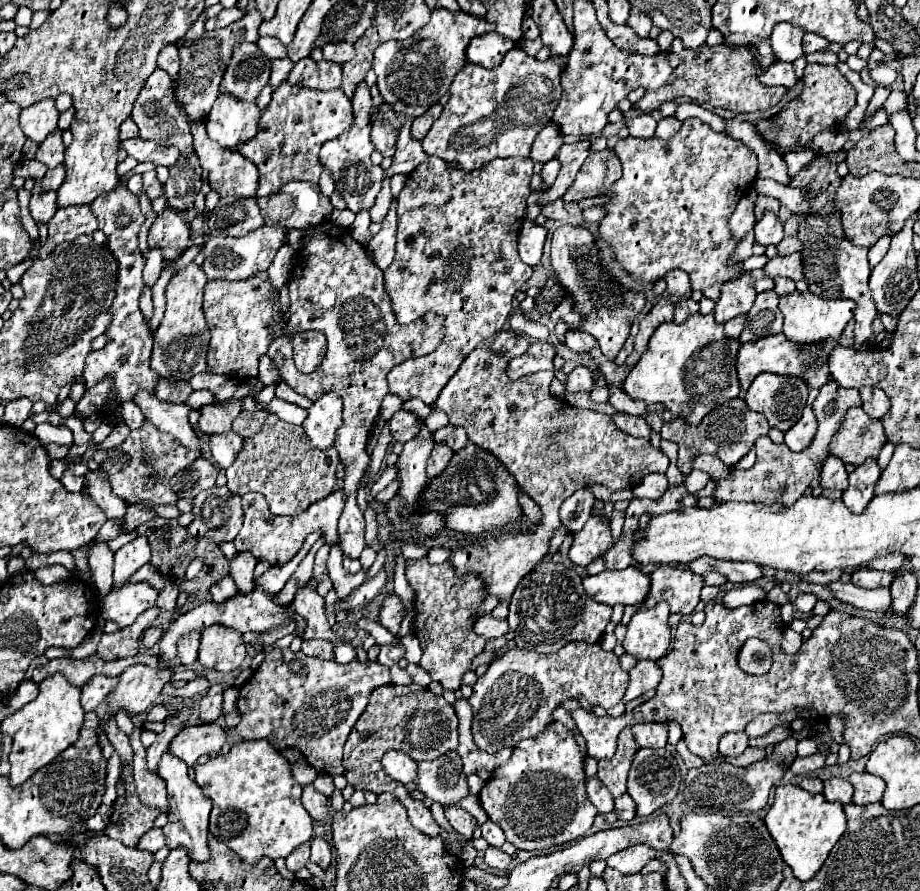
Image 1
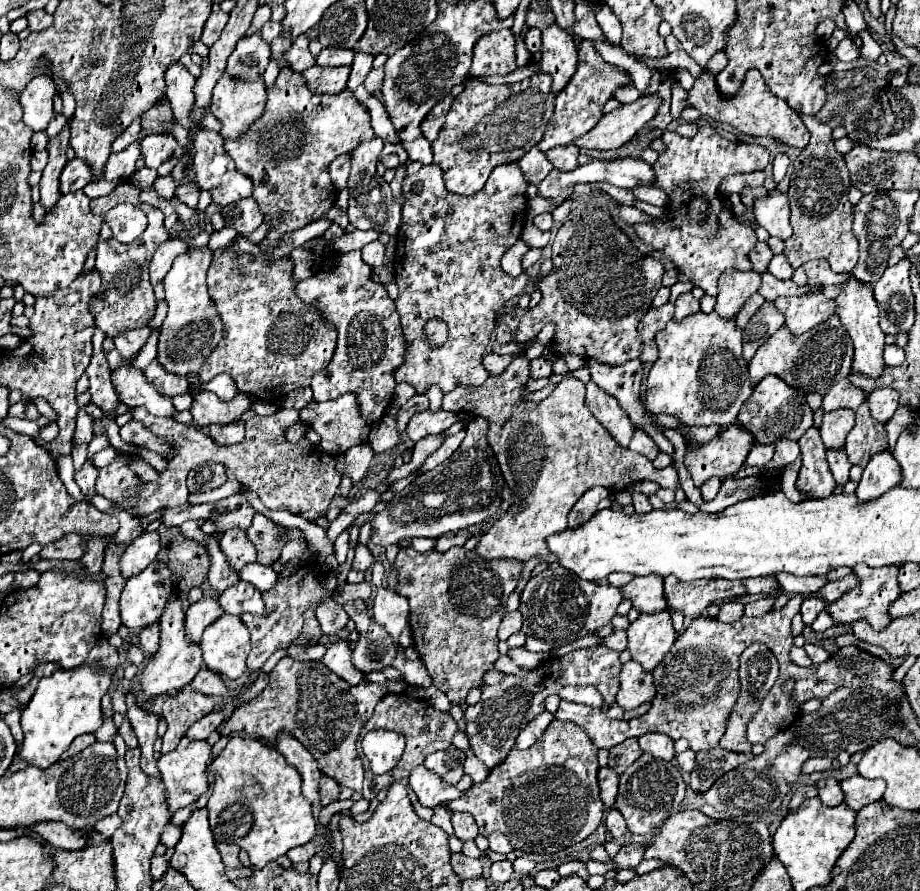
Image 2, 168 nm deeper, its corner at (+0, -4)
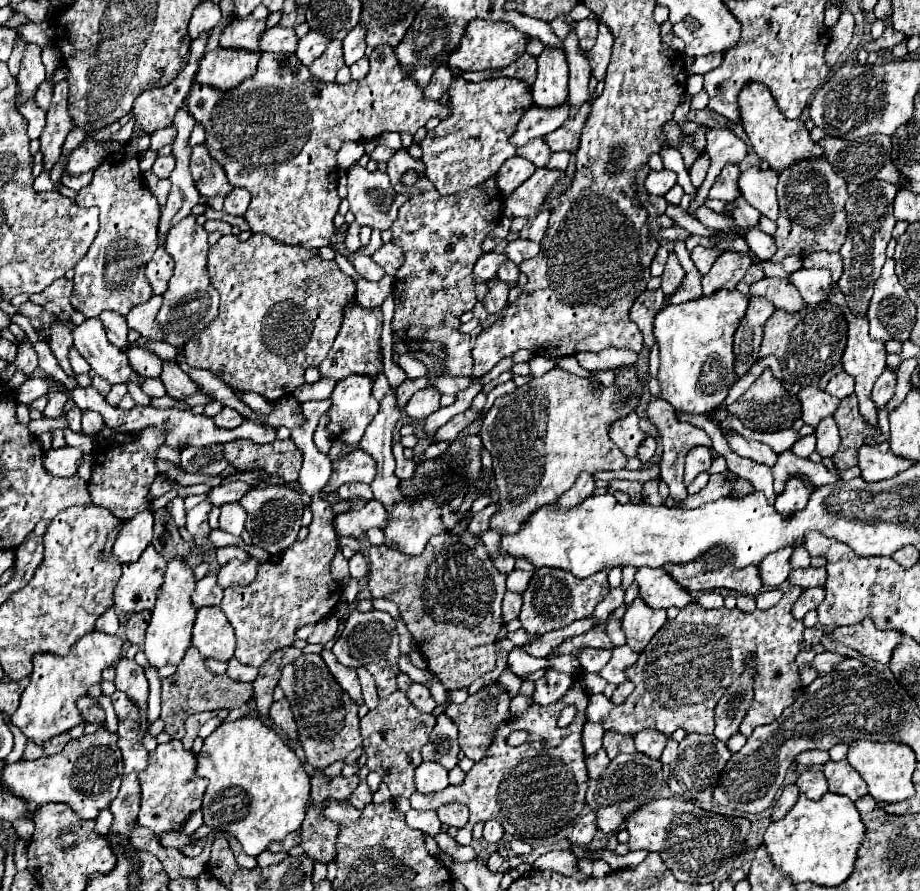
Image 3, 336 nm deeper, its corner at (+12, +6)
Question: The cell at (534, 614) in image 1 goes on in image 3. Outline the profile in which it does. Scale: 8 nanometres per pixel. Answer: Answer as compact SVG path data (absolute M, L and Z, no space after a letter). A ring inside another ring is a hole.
M539 568L529 588L523 592L523 610L519 614L519 620L529 634L545 634L551 630L559 630L579 618L589 618L597 602L601 602L607 592L607 572L597 572L585 580L579 580L565 570Z

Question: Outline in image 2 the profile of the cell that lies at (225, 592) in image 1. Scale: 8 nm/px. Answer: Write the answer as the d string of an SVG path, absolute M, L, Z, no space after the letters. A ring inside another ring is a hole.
M211 540L207 546L209 554L211 554L211 568L209 568L209 586L221 594L225 588L233 586L239 582L239 576L233 572L233 568L229 566L229 562L225 560L225 554L219 548L219 540Z

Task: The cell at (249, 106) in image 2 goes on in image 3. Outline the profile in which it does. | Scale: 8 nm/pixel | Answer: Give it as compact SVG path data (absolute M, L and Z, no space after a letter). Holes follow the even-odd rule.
M217 46L215 50L209 50L201 60L197 82L211 84L219 90L231 90L245 78L253 76L253 72L257 70L259 56L261 52Z

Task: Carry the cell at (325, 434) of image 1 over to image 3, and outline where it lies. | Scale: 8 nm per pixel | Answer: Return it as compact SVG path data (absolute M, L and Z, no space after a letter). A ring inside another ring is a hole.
M361 374L343 378L333 390L331 400L333 404L327 412L331 416L329 432L333 438L355 446L379 410L379 400L373 396L373 378Z

